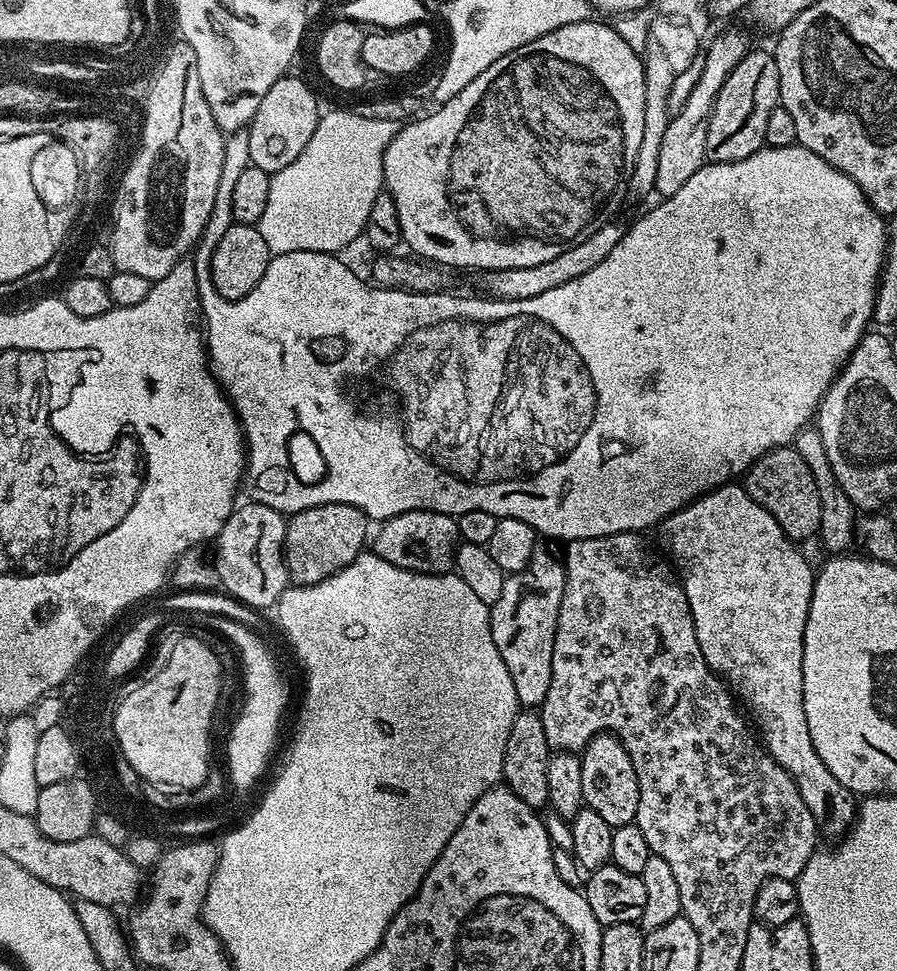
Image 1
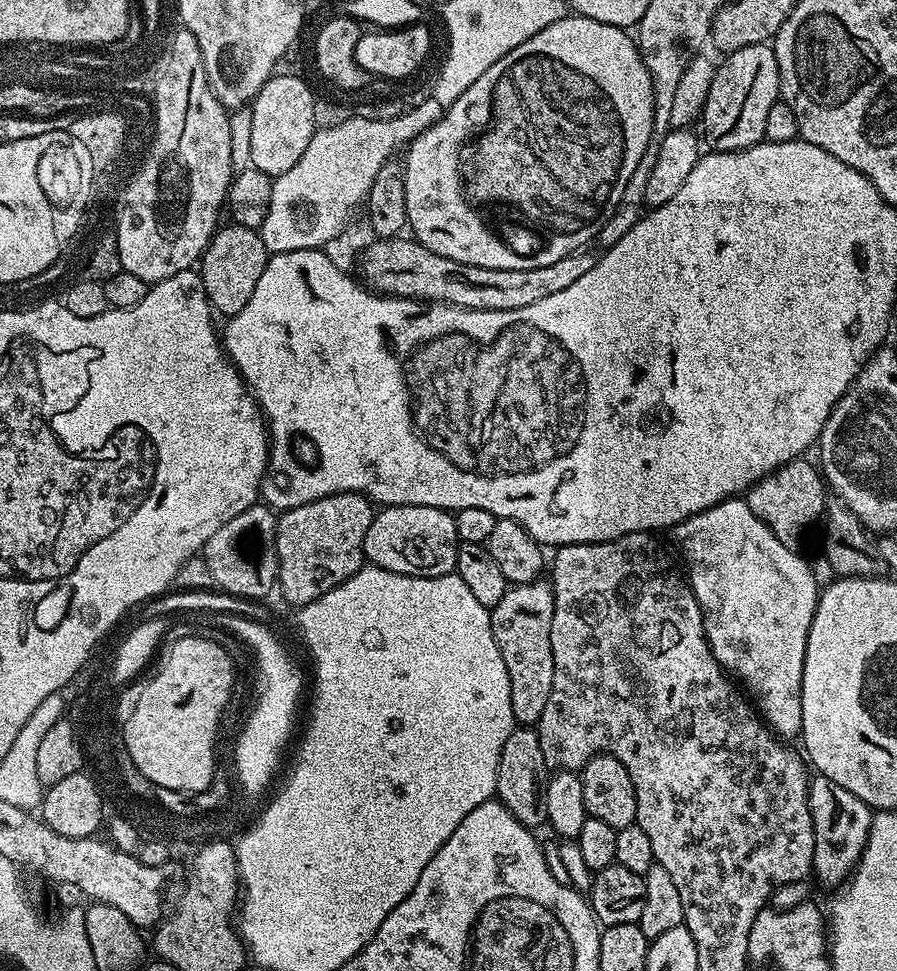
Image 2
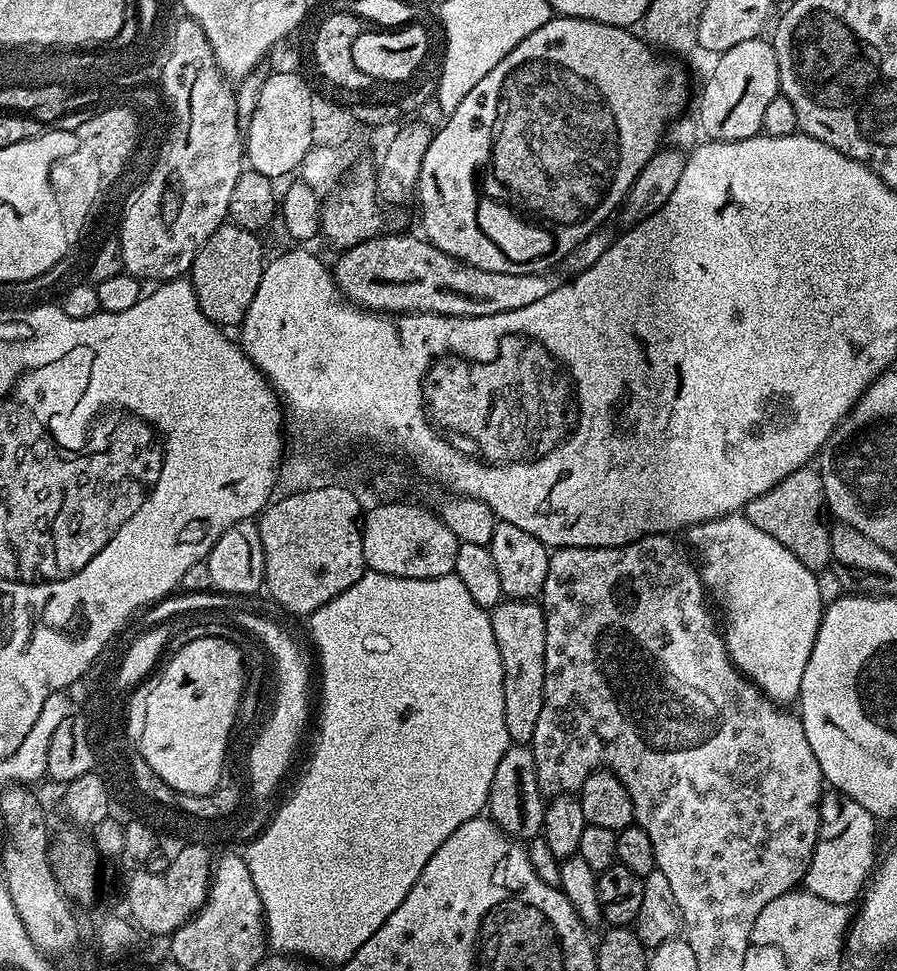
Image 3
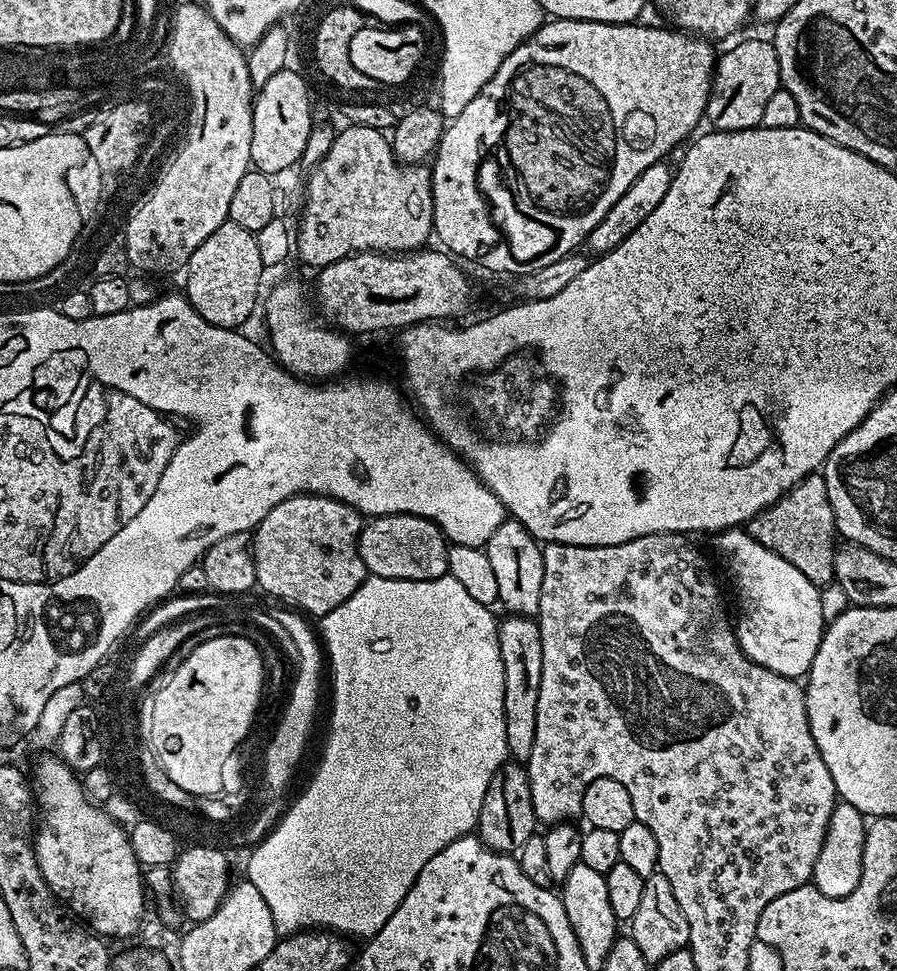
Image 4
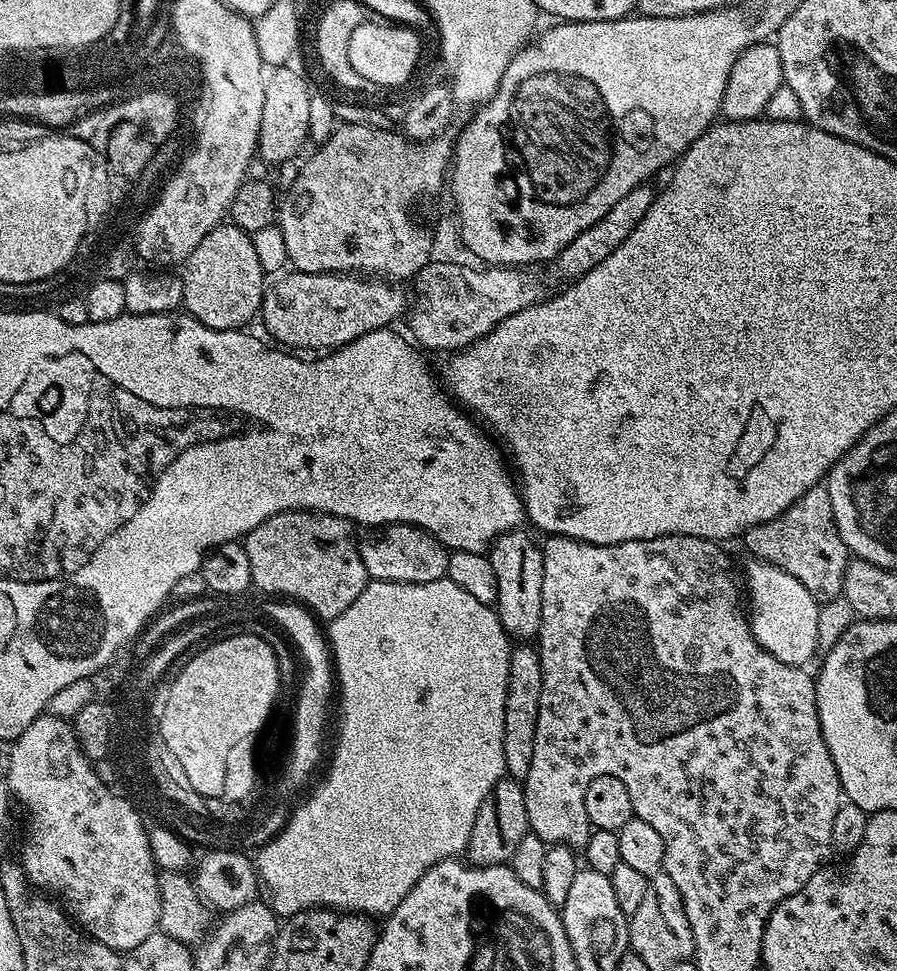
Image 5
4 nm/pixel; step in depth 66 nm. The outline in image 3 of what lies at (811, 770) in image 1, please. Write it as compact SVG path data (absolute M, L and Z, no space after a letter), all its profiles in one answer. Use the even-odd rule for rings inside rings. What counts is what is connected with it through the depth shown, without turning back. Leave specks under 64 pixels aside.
M742 514L696 524L687 529L686 536L692 543L694 556L696 551L700 580L707 595L717 609L720 607L724 611L722 635L728 657L769 700L781 706L791 705L791 700L793 703L799 697L802 674L806 674L806 662L812 653L814 638L826 607L819 598L817 573L802 566L802 562L798 562L798 558L794 558L794 554L790 554L790 550L786 550L778 538L770 538L766 530L758 530L758 526L754 526L754 522ZM825 791L820 797L820 830L812 861L802 881L803 891L814 894L818 898L826 898L826 902L851 905L851 900L855 901L863 893L878 863L876 824L878 825L877 817L872 816L870 810L866 810L866 806L858 806L858 802L854 802L854 798L850 798L845 792Z

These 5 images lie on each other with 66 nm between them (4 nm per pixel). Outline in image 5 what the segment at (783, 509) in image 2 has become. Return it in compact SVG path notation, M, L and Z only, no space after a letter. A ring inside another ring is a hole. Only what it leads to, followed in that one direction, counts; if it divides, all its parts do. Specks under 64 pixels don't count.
M823 483L806 490L806 494L802 494L802 498L798 498L798 502L790 505L778 518L747 528L742 534L743 540L749 557L778 566L802 582L817 601L832 600L843 593L850 553L838 534L834 506L830 506L830 494Z

